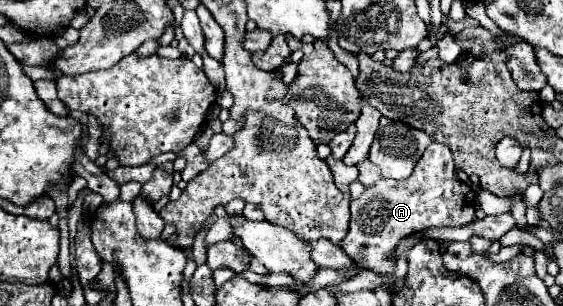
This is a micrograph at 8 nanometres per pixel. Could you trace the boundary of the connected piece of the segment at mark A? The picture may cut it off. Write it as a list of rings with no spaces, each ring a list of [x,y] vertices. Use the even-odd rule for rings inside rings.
[[[433,142],[415,164],[407,180],[383,178],[365,188],[365,192],[351,202],[351,228],[343,238],[341,248],[363,268],[379,274],[393,274],[393,250],[397,242],[413,232],[441,226],[461,226],[475,220],[475,194],[467,184],[455,178],[455,164],[451,150],[445,144]]]

